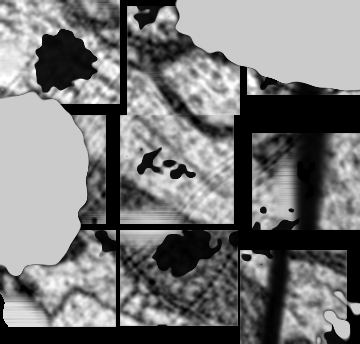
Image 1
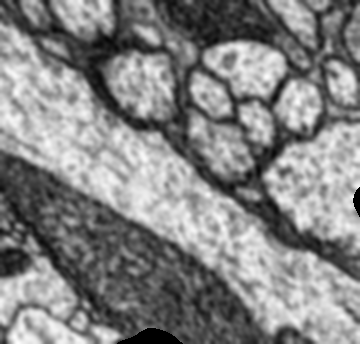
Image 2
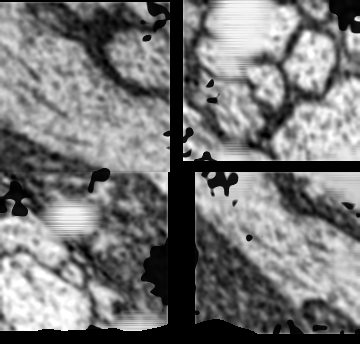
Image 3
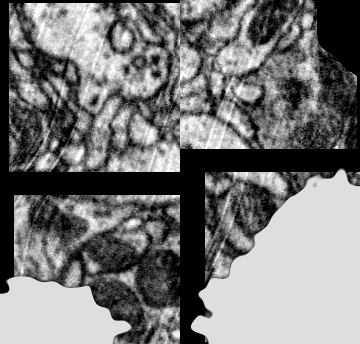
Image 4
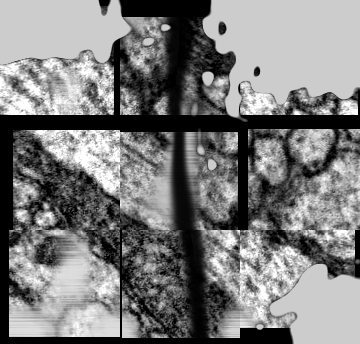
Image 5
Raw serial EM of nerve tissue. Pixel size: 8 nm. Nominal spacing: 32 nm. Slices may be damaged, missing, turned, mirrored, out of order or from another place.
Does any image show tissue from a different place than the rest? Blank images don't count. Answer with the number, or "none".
4

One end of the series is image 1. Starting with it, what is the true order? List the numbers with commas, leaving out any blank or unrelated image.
1, 2, 3, 5

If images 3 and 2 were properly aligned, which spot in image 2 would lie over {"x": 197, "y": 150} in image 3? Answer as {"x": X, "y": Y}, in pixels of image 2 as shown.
{"x": 182, "y": 197}

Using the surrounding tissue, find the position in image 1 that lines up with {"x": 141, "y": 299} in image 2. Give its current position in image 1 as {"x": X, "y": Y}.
{"x": 210, "y": 286}

